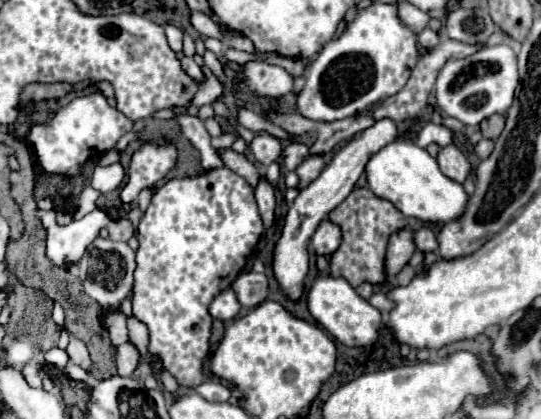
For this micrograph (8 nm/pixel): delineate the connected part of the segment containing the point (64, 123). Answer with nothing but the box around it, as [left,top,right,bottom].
[29,90,133,176]

